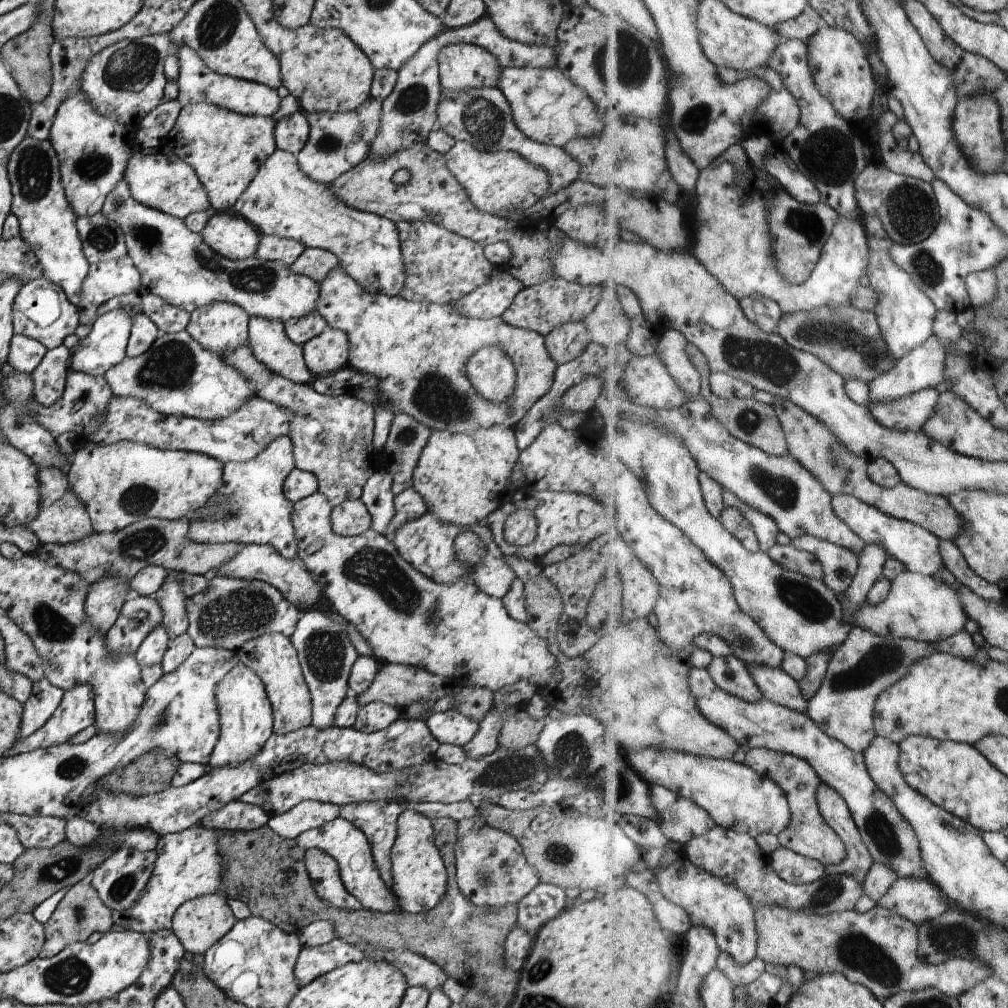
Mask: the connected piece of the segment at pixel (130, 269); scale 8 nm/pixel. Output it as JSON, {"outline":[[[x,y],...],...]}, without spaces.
{"outline":[[[128,257],[90,265],[81,284],[78,324],[96,320],[96,310],[106,300],[138,292],[140,288],[139,270]]]}

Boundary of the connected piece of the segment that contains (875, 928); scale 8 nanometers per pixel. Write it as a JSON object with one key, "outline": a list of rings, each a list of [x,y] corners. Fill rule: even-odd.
{"outline":[[[880,904],[865,913],[847,910],[829,915],[766,905],[758,909],[757,921],[759,956],[768,964],[796,964],[818,975],[844,973],[854,982],[871,988],[880,998],[889,999],[902,991],[929,986],[960,998],[990,977],[998,977],[980,959],[954,959],[941,965],[924,962],[919,953],[922,942],[919,924]]]}

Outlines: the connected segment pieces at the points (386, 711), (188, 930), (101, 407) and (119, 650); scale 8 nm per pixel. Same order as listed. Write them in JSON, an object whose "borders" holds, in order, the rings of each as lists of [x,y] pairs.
{"borders":[[[[369,702],[359,707],[353,727],[365,733],[373,733],[388,728],[402,715],[402,710],[385,702]]],[[[222,893],[204,895],[186,901],[172,919],[172,930],[189,953],[203,955],[211,946],[214,946],[234,925],[237,918],[232,912],[227,898]]],[[[72,368],[67,369],[66,384],[63,395],[51,405],[41,405],[36,400],[28,400],[28,409],[41,427],[44,427],[54,437],[64,434],[83,436],[91,433],[101,422],[99,418],[112,400],[110,385],[102,375],[92,376]]],[[[137,595],[122,605],[114,626],[105,634],[107,650],[112,655],[134,655],[142,641],[163,621],[163,610],[153,595]]]]}

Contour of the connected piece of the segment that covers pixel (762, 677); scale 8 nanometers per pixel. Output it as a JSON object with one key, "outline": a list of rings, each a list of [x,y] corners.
{"outline":[[[752,666],[753,675],[765,692],[765,698],[792,710],[808,713],[811,701],[806,696],[801,681],[784,668]]]}

